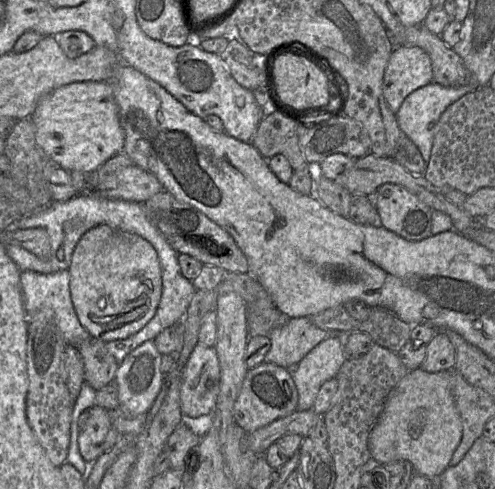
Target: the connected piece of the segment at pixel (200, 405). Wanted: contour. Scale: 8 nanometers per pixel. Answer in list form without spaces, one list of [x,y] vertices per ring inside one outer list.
[[[197,344],[180,373],[182,415],[197,418],[213,412],[219,391],[220,368],[213,347]]]

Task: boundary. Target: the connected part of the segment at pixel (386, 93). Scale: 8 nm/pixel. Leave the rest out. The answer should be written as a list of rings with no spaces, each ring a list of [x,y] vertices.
[[[397,46],[384,71],[382,95],[396,115],[405,98],[432,82],[432,65],[428,54],[416,46]]]

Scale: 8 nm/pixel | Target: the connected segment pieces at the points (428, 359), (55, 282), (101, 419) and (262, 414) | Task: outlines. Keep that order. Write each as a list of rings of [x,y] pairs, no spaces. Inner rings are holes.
[[[438,331],[426,345],[426,355],[419,368],[429,373],[453,370],[455,361],[454,345],[444,332]]]
[[[24,271],[20,275],[20,285],[23,295],[24,310],[27,317],[31,316],[33,308],[53,307],[55,300],[60,297],[60,285],[67,289],[68,275],[52,273],[50,276],[41,276],[41,273]]]
[[[93,406],[88,411],[89,418],[78,436],[79,452],[87,466],[104,453],[105,438],[112,427],[112,414],[104,408]]]
[[[262,362],[255,368],[248,369],[234,402],[233,418],[246,433],[252,433],[279,418],[290,415],[297,410],[297,405],[298,392],[290,370]]]

